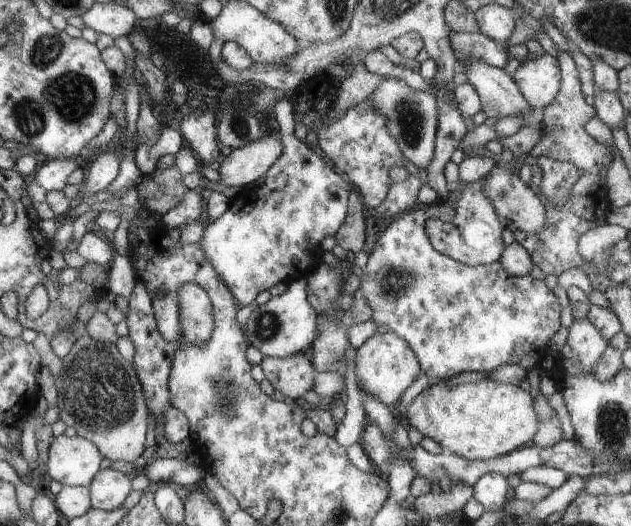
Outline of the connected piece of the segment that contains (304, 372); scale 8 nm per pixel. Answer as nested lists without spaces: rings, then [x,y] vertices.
[[[307,352],[280,357],[264,357],[259,364],[265,378],[283,396],[302,402],[302,394],[312,390],[317,370]]]

